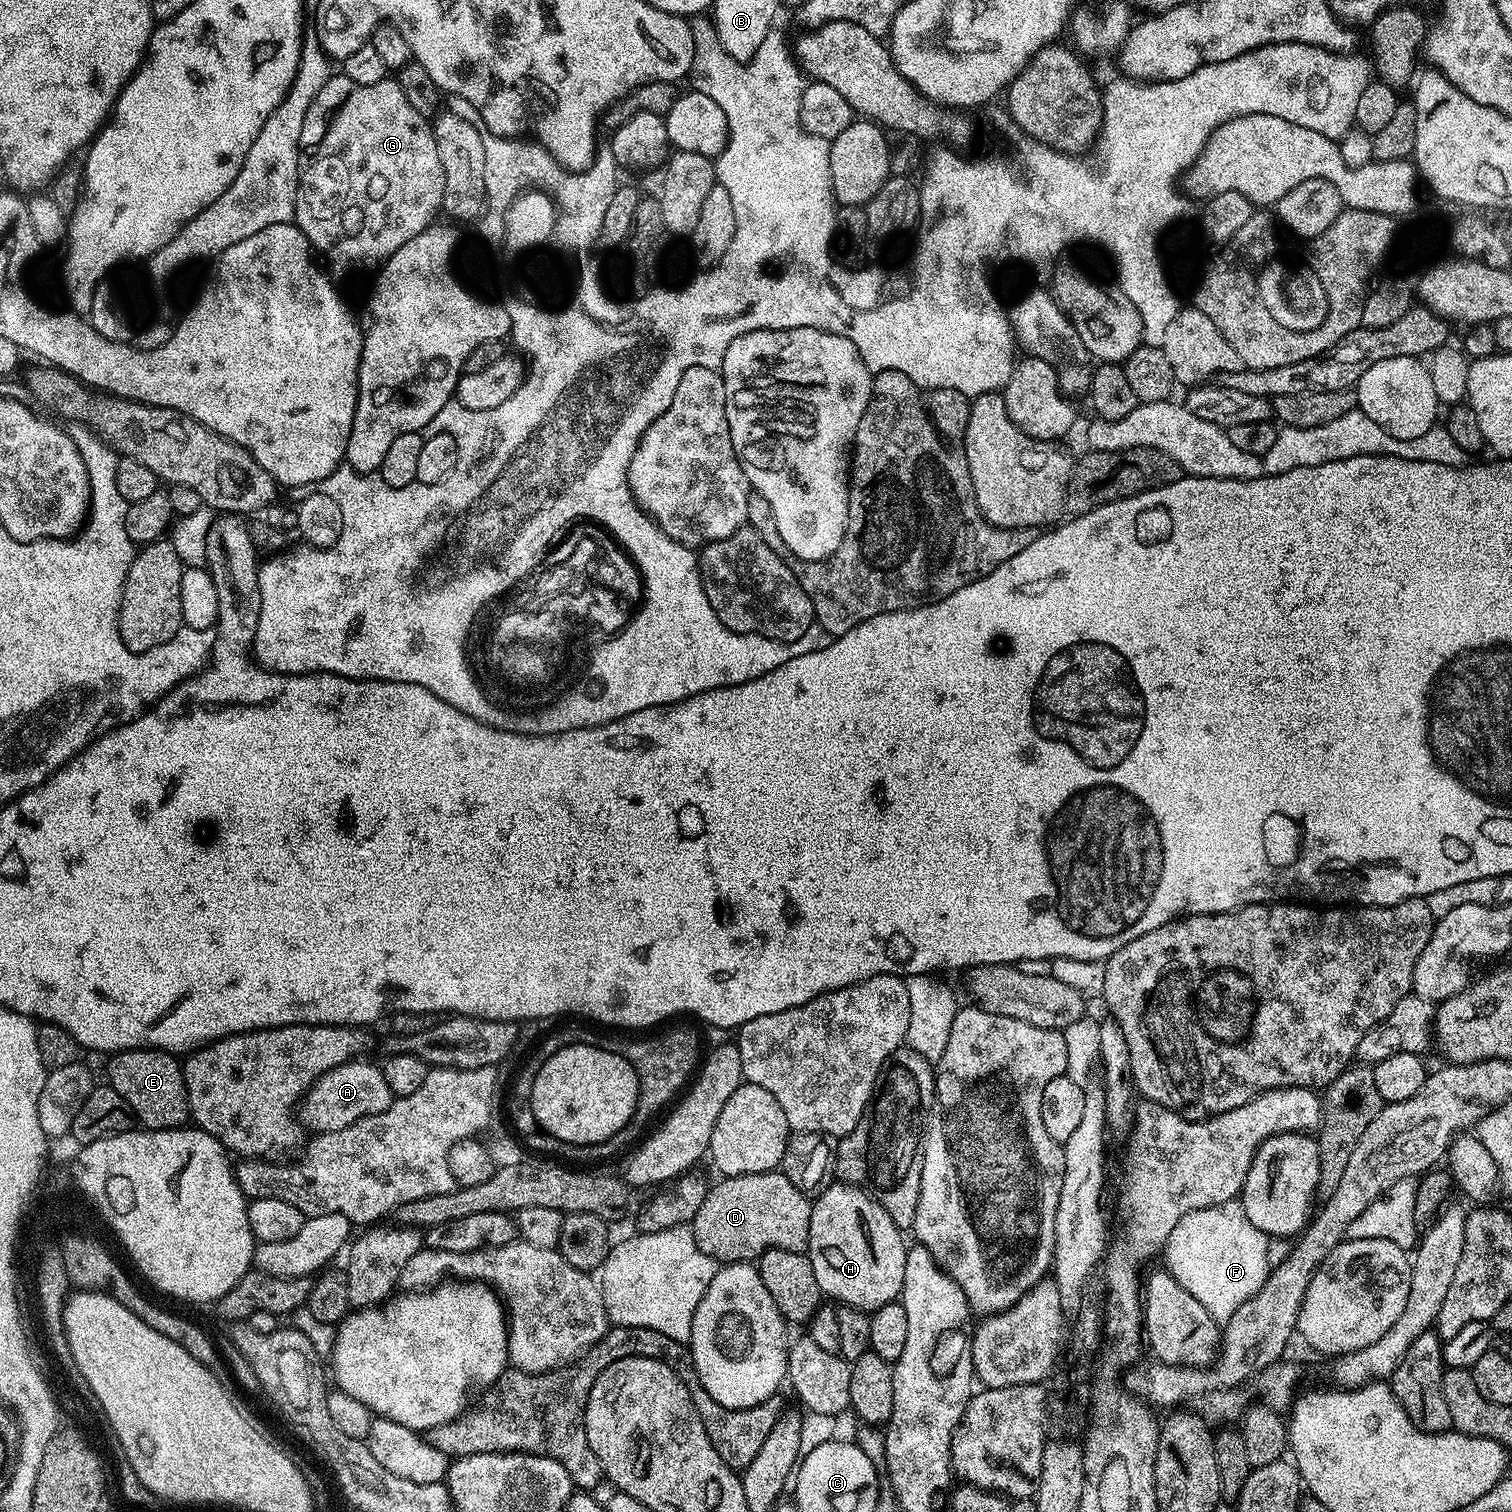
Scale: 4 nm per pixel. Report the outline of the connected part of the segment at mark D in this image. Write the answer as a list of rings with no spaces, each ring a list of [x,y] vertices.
[[[773,1170],[770,1172],[759,1172],[758,1174],[742,1174],[741,1176],[726,1176],[717,1179],[717,1184],[713,1183],[706,1194],[706,1202],[702,1202],[702,1206],[698,1210],[698,1214],[694,1214],[690,1225],[694,1234],[694,1242],[698,1242],[698,1248],[702,1250],[702,1254],[706,1254],[711,1260],[725,1264],[742,1264],[745,1262],[755,1262],[766,1250],[771,1248],[781,1248],[782,1250],[794,1250],[795,1252],[804,1252],[808,1247],[808,1239],[810,1238],[810,1214],[812,1213],[812,1200],[802,1190],[798,1190],[798,1186],[794,1186],[794,1182],[790,1182],[790,1178],[786,1178],[783,1171]]]

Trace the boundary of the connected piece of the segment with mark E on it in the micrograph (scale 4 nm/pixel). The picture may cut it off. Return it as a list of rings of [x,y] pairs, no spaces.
[[[131,1048],[125,1052],[115,1053],[109,1060],[112,1061],[108,1064],[107,1083],[114,1090],[118,1090],[118,1094],[122,1094],[122,1098],[126,1098],[130,1110],[134,1110],[137,1121],[145,1129],[161,1132],[171,1128],[183,1128],[189,1123],[184,1069],[181,1061],[173,1053],[164,1052],[161,1048]]]

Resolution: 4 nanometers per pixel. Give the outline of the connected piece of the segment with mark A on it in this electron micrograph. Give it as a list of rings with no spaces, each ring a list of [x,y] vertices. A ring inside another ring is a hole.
[[[357,1058],[322,1074],[304,1094],[298,1105],[298,1119],[309,1133],[342,1130],[367,1116],[382,1114],[394,1099],[390,1086],[386,1086],[384,1069],[379,1063],[367,1064],[367,1059]]]

